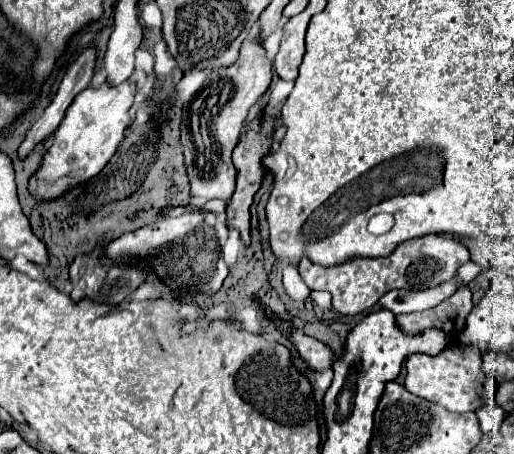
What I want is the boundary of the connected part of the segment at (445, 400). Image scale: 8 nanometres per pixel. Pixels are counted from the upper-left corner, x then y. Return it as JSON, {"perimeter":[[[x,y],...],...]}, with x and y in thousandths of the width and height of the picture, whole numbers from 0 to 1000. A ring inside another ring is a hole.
{"perimeter":[[[874,760],[866,764],[854,782],[835,786],[835,782],[800,782],[788,795],[788,857],[800,861],[811,874],[823,874],[831,883],[854,888],[874,905],[885,910],[909,910],[909,905],[928,905],[936,892],[951,883],[959,870],[963,844],[955,830],[947,830],[936,817],[936,778],[920,760]]]}

